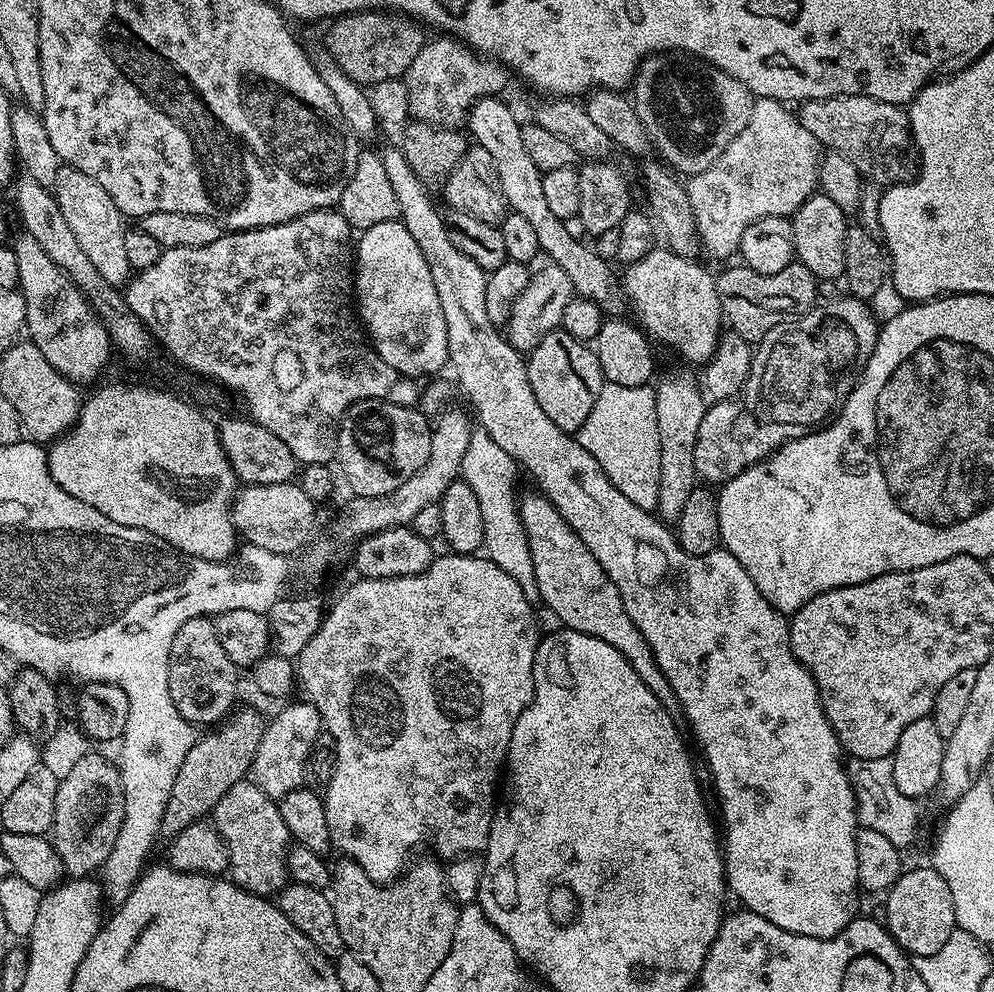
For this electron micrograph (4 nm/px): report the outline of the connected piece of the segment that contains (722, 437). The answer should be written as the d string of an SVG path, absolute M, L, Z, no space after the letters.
M844 294L841 296L841 300L832 300L829 304L817 303L800 316L790 320L783 320L781 324L769 330L755 345L752 353L750 374L746 378L744 385L740 387L740 393L737 396L733 396L730 400L717 400L711 406L705 407L702 426L698 426L698 438L694 441L694 470L697 477L705 485L723 486L726 481L737 476L742 470L749 468L751 464L758 464L767 460L773 452L777 452L779 448L783 448L791 440L797 440L811 432L821 431L839 413L841 406L846 402L846 398L852 393L852 387L860 379L861 371L868 365L868 359L874 350L878 335L878 320L876 324L871 310L868 309L871 307L865 301L856 300L850 295Z

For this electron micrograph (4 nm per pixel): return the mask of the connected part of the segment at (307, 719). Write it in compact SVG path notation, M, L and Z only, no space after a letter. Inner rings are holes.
M310 702L288 704L273 720L264 725L262 742L258 742L256 757L252 763L251 779L267 796L279 802L290 790L304 784L306 758L321 739L322 721L318 710Z

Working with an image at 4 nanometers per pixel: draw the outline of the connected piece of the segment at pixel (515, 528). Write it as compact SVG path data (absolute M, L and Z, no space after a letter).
M483 430L473 431L470 444L462 454L460 462L459 479L474 490L478 498L478 506L482 509L482 522L484 523L483 555L495 562L518 586L522 586L522 594L533 602L540 600L540 591L534 578L534 562L530 558L528 535L520 521L518 507L518 491L516 492L516 472L518 465L515 460L502 450Z

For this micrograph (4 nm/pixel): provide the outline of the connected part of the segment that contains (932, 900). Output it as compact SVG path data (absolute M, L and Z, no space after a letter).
M931 866L901 871L894 886L888 889L886 899L883 923L895 938L896 945L909 957L937 953L957 928L950 886L946 886L946 878L942 878L942 874L938 874Z

